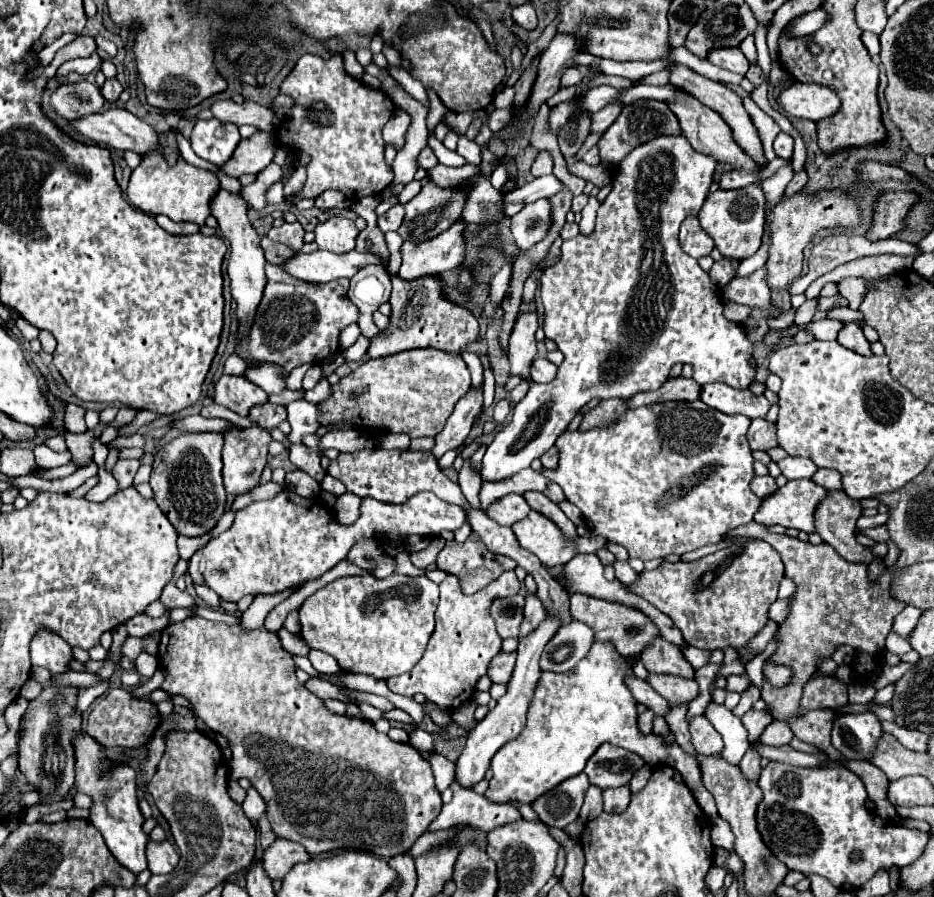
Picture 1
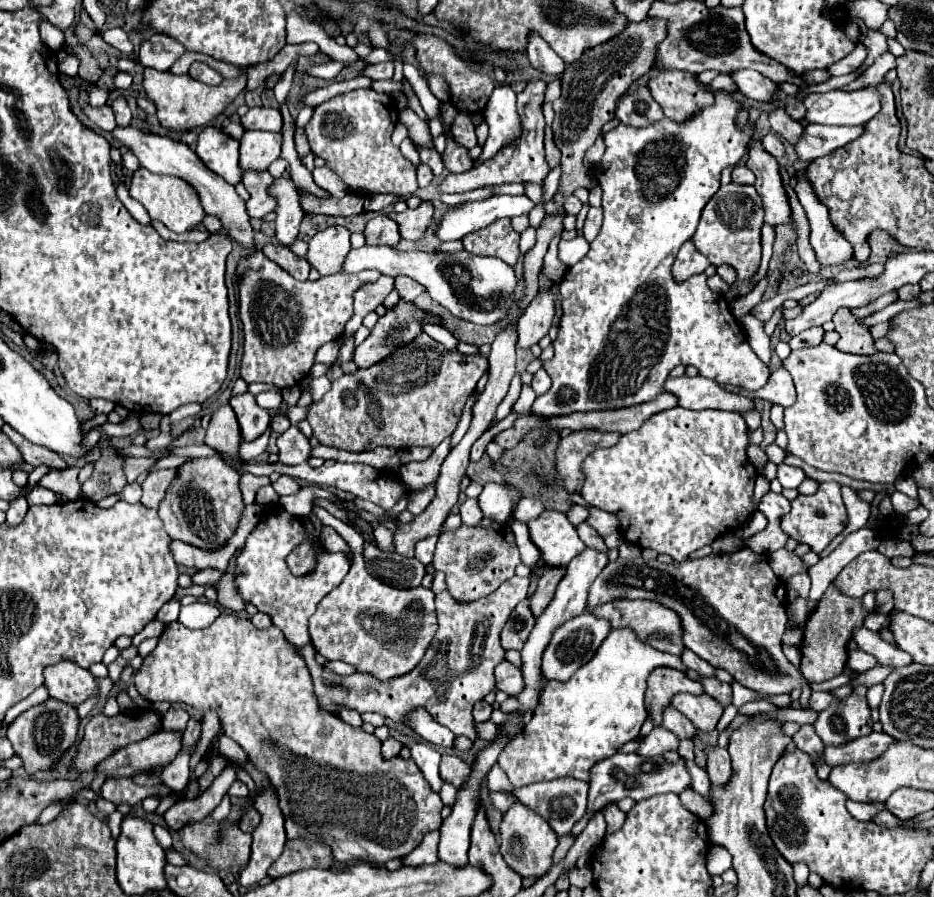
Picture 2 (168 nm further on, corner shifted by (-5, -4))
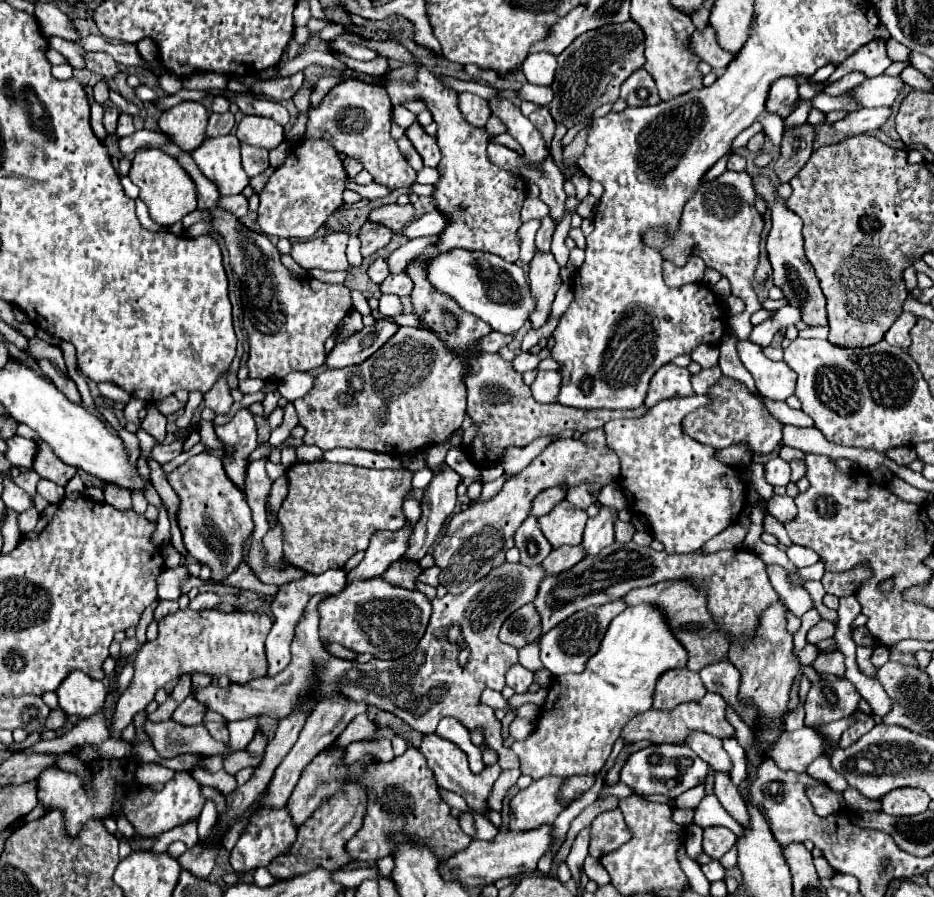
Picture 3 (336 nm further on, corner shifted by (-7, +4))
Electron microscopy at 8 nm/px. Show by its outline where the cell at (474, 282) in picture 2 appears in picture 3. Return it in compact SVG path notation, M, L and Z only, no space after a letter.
M454 249L438 255L428 263L428 281L442 293L456 299L456 303L474 313L482 321L488 321L494 331L516 333L528 321L530 313L536 309L532 299L526 273L516 263L508 263L492 253Z

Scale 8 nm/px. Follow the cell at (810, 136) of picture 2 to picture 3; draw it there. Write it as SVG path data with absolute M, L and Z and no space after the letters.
M878 107L878 109L862 109L862 111L854 111L850 113L846 119L834 123L834 131L844 133L844 135L860 135L866 131L874 131L880 129L886 119L890 117L892 109L890 107Z

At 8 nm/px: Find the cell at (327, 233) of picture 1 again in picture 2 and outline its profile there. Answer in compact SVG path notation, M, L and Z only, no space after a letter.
M328 227L324 231L318 231L312 239L310 239L310 249L308 249L308 263L312 267L318 269L320 275L334 275L342 271L342 263L350 251L350 231L346 227Z

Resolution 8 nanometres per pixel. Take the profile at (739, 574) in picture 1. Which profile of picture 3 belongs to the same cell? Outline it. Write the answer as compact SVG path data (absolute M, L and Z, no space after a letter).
M614 541L612 545L604 547L600 555L592 555L592 559L582 559L580 563L558 575L548 575L540 583L534 607L542 619L542 635L580 609L586 609L590 605L604 605L608 601L624 597L636 587L652 585L664 579L694 579L700 587L704 587L708 591L710 613L714 615L718 627L728 631L732 639L736 639L738 635L750 637L752 631L758 627L760 611L778 601L778 593L768 581L766 565L744 549L718 551L712 555L668 555L666 551L658 553L650 547L640 547L634 541Z

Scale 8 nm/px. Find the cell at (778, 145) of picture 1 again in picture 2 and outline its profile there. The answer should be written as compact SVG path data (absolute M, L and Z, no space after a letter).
M768 133L764 139L762 139L762 143L764 143L764 149L770 153L770 155L774 155L776 159L782 159L784 157L784 141L776 135L776 133Z

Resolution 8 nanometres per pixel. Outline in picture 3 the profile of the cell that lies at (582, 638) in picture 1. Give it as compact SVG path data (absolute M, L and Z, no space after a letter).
M624 599L610 601L600 607L588 607L574 615L570 615L566 621L562 621L558 627L554 627L550 633L540 639L540 661L552 675L566 675L566 673L582 673L586 661L598 651L600 641L610 625L610 621L620 615L628 605Z

